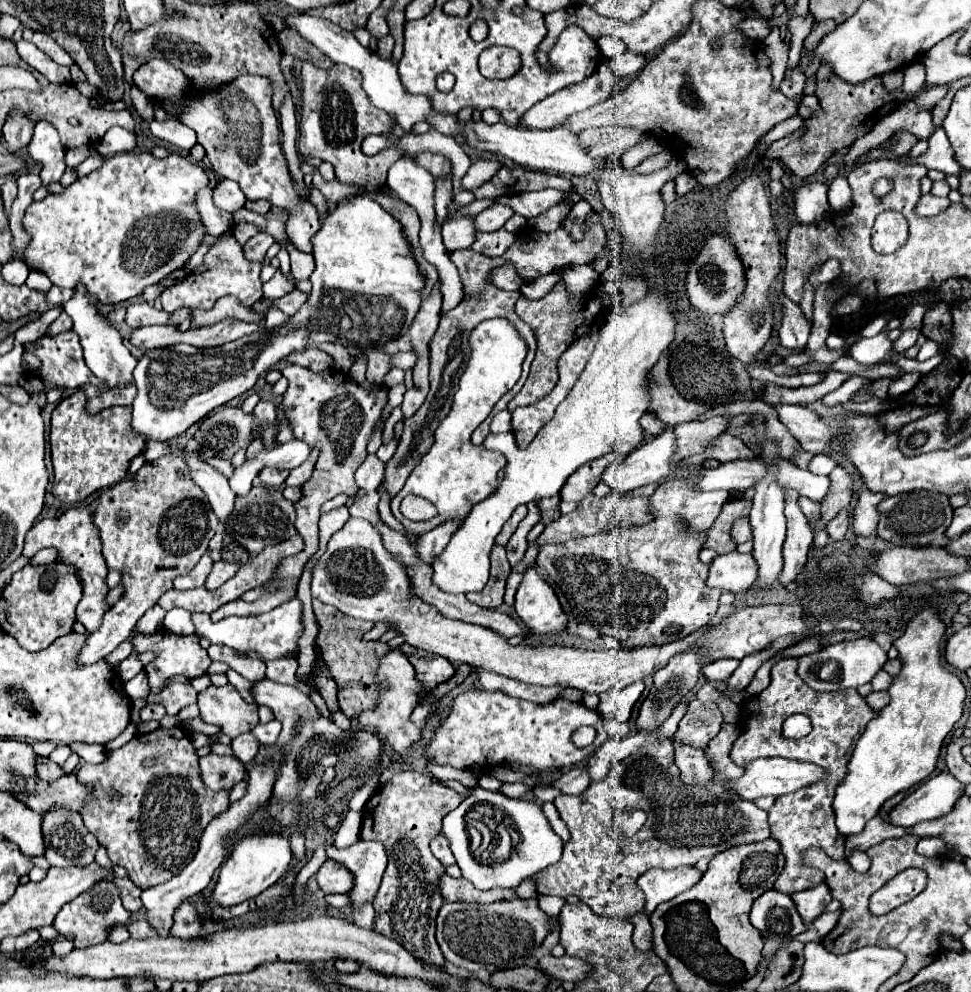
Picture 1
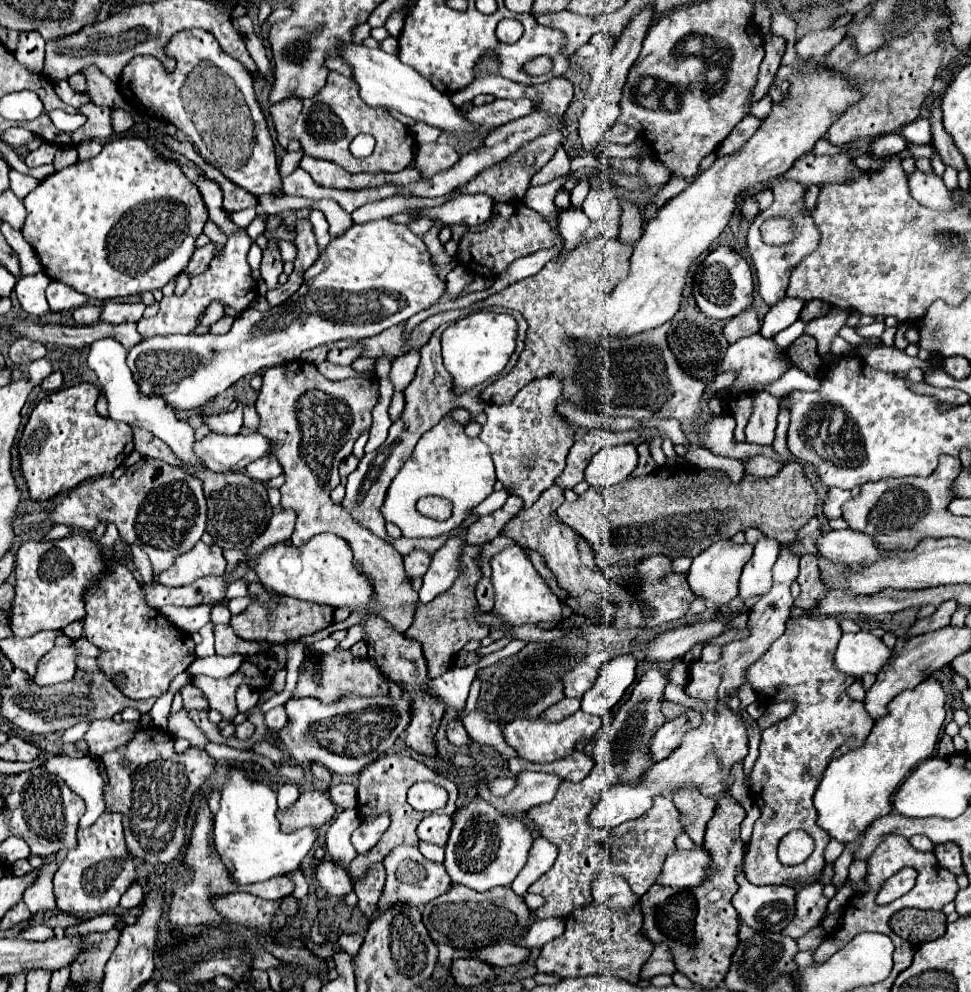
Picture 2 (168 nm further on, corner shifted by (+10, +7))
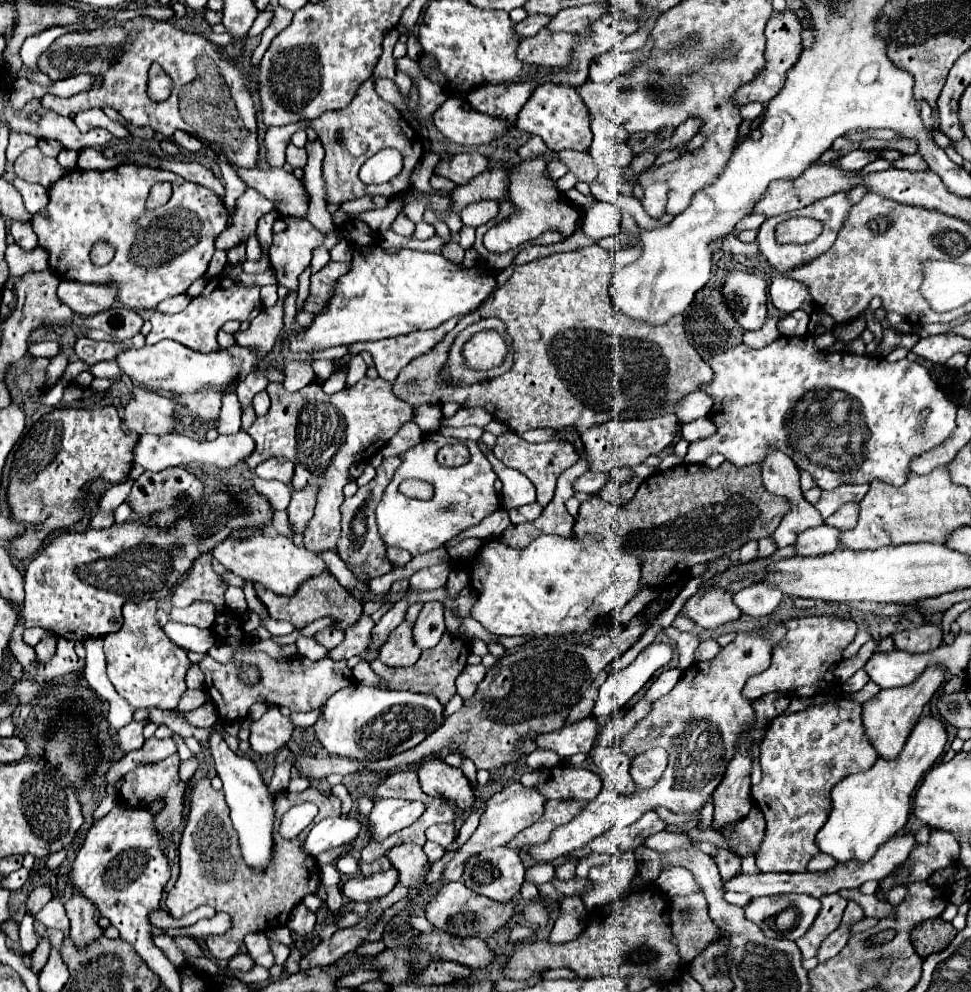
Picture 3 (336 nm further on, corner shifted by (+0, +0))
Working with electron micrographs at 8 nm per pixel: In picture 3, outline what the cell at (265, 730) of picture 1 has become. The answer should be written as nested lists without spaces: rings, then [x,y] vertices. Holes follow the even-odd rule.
[[[314,709],[314,711],[308,711],[308,713],[292,713],[290,715],[290,721],[296,725],[296,727],[310,727],[316,719],[318,719],[320,711]]]

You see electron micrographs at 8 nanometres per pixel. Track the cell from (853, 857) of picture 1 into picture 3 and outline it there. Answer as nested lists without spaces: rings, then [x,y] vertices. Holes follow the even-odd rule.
[[[896,885],[896,887],[892,887],[890,891],[886,891],[886,893],[884,893],[884,901],[886,901],[886,903],[890,903],[890,905],[898,905],[898,903],[902,903],[904,895],[906,895],[906,887]]]

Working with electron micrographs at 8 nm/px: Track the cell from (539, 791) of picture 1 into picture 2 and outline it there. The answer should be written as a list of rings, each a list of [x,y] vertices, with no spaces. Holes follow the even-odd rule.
[[[495,778],[488,784],[491,793],[497,796],[505,796],[509,794],[516,785],[515,778]]]

